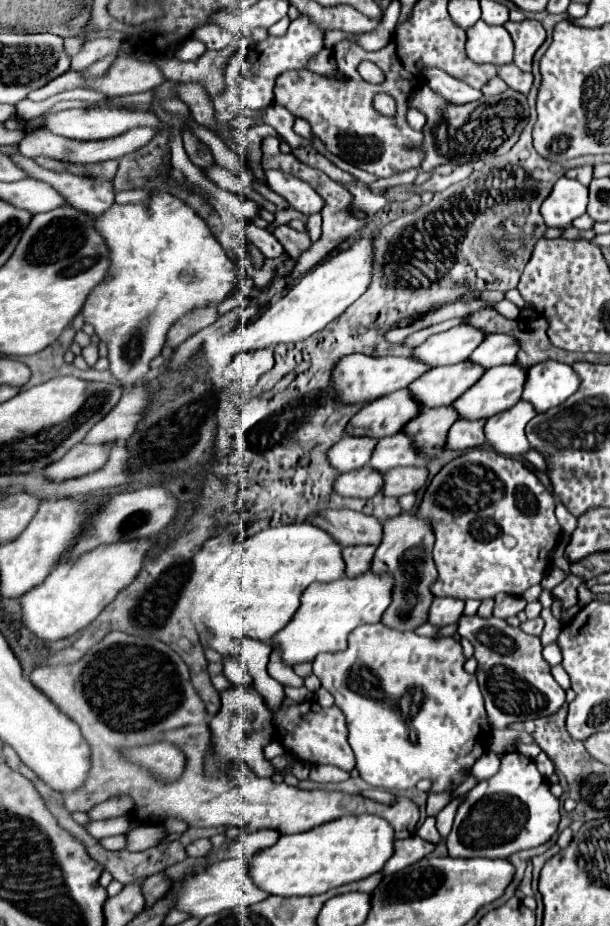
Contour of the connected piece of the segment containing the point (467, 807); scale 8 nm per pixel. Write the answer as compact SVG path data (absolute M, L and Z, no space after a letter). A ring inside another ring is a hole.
M508 752L502 756L502 766L498 774L478 782L460 804L452 832L446 838L448 854L452 858L506 858L514 852L540 846L548 842L558 828L558 822L560 822L558 808L560 808L560 802L550 792L548 780L536 770L534 760L522 756L520 752Z

